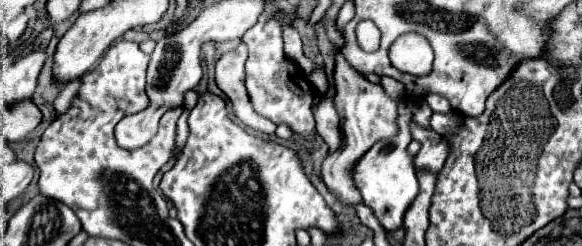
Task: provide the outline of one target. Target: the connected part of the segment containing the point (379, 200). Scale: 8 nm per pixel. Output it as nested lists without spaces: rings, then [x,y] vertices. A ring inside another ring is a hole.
[[[400,128],[396,138],[376,142],[370,148],[370,152],[366,152],[366,156],[360,160],[354,172],[354,182],[362,194],[364,204],[368,204],[374,210],[374,214],[380,218],[386,230],[396,230],[402,226],[402,218],[406,210],[410,208],[410,204],[416,200],[420,192],[414,156],[408,152],[410,140],[412,140],[410,130]]]

